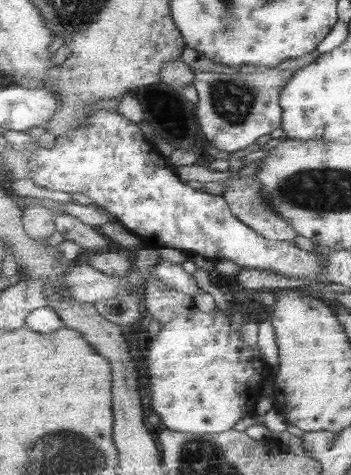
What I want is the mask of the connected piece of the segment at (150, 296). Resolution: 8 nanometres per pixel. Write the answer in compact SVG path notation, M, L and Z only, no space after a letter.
M153 275L144 285L144 302L153 319L156 318L163 326L181 315L199 311L193 296L165 285L157 275Z

